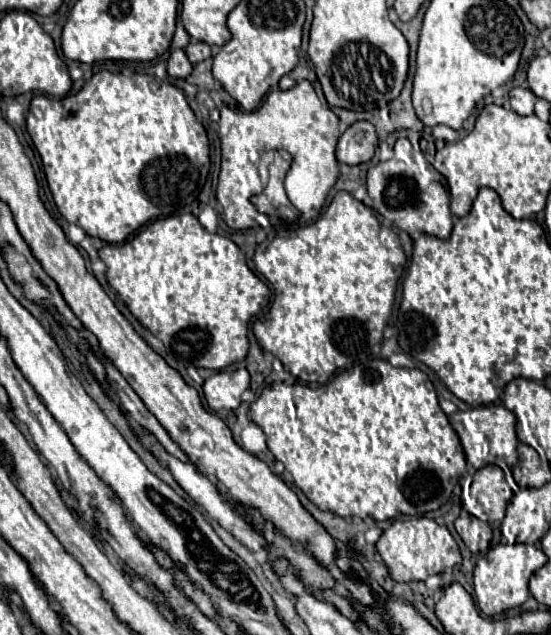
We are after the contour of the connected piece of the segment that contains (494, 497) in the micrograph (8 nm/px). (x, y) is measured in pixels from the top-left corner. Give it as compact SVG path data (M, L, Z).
M497 465L481 467L473 475L473 483L467 491L461 494L463 508L473 516L481 520L489 518L489 521L501 521L505 517L505 507L513 495Z

